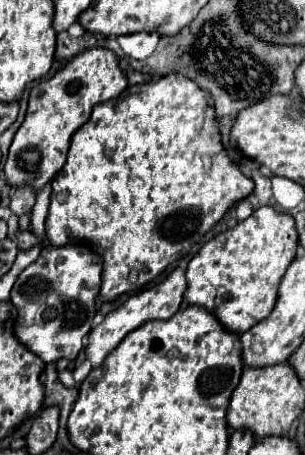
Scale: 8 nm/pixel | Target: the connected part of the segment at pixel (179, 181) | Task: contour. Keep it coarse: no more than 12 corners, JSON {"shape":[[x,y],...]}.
{"shape":[[179,73],[95,105],[51,245],[139,291],[255,187]]}

